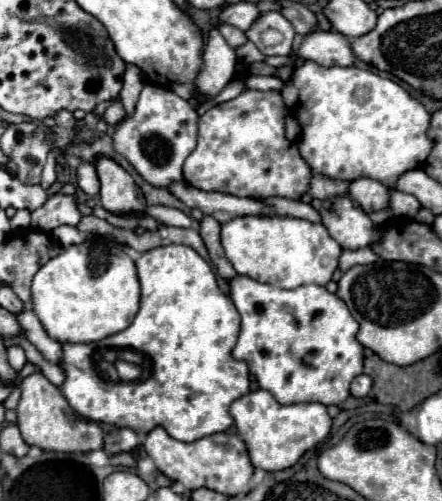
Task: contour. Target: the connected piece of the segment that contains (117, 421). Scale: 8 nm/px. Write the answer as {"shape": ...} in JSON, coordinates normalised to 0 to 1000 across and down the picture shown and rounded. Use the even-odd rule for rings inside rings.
{"shape":[[[380,487],[326,503],[308,519],[321,599],[303,643],[240,679],[217,687],[140,687],[140,715],[131,731],[145,739],[149,754],[136,770],[140,790],[154,798],[158,814],[195,838],[253,846],[267,854],[299,854],[308,866],[330,870],[353,850],[367,850],[389,874],[407,882],[439,882],[448,874],[516,858],[529,838],[520,830],[520,806],[566,782],[566,739],[552,723],[525,715],[525,695],[543,663],[543,627],[525,599],[498,583],[489,551],[475,527],[430,491]],[[217,695],[267,695],[299,699],[321,711],[321,747],[308,758],[258,758],[231,750],[213,731]]]}

